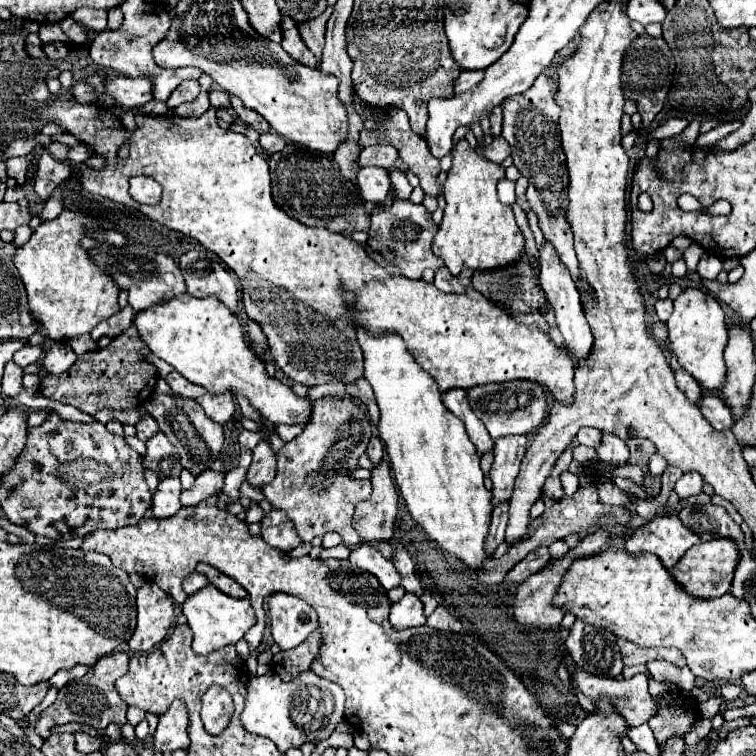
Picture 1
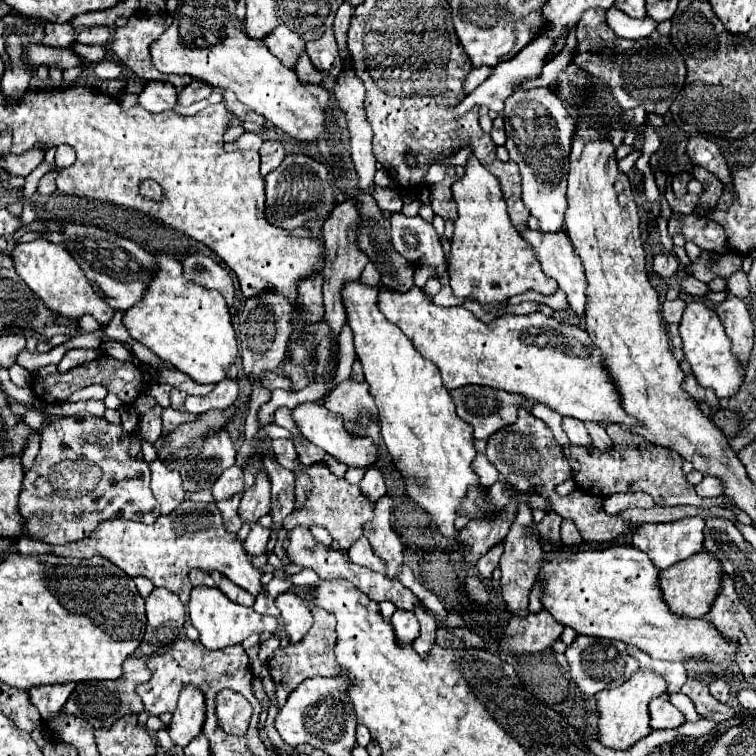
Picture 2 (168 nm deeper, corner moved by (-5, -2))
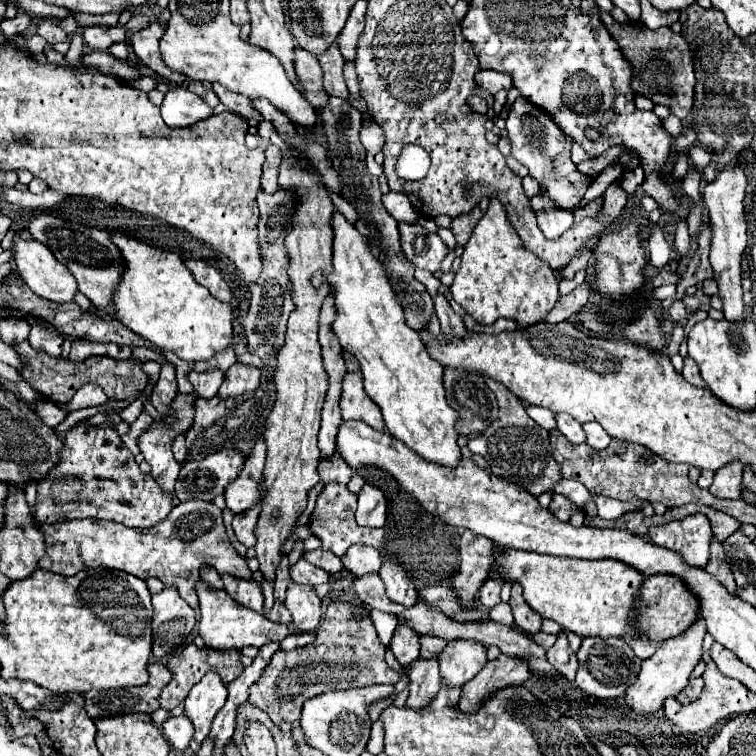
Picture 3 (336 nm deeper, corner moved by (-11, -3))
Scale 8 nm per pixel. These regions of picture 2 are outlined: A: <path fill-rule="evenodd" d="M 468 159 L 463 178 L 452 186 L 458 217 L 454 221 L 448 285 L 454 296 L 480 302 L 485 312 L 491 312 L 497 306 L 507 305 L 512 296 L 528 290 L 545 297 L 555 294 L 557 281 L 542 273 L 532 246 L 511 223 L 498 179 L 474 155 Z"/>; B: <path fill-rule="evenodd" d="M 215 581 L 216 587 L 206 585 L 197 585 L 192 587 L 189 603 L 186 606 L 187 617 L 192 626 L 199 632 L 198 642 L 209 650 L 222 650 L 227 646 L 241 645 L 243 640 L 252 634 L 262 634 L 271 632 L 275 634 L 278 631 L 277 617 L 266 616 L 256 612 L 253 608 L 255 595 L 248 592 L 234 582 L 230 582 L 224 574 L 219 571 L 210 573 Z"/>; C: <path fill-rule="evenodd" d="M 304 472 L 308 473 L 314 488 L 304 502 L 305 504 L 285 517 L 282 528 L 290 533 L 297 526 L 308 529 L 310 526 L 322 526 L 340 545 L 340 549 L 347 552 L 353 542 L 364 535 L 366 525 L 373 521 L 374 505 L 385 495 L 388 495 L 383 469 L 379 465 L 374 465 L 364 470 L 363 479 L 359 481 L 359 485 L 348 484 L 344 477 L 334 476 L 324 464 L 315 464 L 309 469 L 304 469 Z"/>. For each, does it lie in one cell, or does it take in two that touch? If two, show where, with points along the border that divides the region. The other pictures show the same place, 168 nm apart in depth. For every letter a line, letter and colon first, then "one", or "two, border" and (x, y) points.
A: one
B: two, border (216, 587), (233, 601), (252, 607)
C: two, border (359, 485), (360, 494), (373, 505)

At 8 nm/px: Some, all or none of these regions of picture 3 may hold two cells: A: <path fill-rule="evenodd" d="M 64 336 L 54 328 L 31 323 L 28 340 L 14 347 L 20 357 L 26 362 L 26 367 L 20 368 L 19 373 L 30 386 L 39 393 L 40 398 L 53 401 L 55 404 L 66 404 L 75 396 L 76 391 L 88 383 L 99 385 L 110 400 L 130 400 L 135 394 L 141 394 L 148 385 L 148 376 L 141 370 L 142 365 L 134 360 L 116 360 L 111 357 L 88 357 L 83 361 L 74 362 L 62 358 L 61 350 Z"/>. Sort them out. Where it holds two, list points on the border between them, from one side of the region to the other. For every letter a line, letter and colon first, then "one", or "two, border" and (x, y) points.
A: two, border (28, 340), (28, 343), (36, 350), (42, 350), (59, 357)

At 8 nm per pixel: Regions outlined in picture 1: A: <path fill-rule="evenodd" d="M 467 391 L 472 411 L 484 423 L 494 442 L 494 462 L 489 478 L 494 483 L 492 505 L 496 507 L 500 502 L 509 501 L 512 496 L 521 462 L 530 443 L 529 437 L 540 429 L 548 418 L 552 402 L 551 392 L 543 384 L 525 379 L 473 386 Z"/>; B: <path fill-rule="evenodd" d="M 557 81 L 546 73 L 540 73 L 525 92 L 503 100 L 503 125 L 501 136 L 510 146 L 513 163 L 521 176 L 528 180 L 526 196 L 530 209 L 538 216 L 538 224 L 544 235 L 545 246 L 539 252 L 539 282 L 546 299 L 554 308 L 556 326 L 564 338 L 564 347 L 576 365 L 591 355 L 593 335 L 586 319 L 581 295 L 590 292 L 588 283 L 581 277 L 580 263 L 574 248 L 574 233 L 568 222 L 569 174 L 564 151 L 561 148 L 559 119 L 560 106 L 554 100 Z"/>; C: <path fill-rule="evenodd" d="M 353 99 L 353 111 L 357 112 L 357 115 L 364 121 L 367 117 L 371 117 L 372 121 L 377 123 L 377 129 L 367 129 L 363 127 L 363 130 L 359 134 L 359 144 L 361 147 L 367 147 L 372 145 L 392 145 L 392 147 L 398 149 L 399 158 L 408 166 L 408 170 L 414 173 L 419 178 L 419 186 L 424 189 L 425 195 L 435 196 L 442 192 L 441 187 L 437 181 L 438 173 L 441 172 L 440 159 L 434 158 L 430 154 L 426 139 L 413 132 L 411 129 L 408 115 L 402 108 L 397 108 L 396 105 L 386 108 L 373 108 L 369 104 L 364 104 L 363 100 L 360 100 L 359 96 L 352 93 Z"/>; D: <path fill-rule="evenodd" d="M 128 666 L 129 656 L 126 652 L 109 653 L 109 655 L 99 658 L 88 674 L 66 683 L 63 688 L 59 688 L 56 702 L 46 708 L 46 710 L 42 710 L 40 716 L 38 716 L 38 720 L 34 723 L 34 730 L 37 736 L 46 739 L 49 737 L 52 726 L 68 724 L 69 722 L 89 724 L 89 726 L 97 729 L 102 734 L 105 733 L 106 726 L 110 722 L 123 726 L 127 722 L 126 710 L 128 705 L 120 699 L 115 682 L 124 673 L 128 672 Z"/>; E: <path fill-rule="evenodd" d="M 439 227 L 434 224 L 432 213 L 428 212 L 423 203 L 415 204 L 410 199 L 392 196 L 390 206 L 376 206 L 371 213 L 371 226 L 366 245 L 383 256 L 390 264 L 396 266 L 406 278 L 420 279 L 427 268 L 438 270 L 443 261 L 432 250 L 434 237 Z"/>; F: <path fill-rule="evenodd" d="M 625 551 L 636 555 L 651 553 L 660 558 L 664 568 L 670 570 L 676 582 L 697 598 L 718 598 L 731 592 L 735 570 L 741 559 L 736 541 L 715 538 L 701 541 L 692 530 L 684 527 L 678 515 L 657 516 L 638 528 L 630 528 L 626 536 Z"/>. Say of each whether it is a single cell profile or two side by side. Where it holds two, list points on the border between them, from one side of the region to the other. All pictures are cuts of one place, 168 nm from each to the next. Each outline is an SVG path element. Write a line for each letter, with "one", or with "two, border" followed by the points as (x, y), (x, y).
A: two, border (528, 437), (525, 434), (508, 434), (493, 439)
B: two, border (545, 242), (547, 241), (552, 246), (580, 295)
C: one
D: one
E: one
F: two, border (701, 541), (690, 547), (675, 565), (669, 569)

